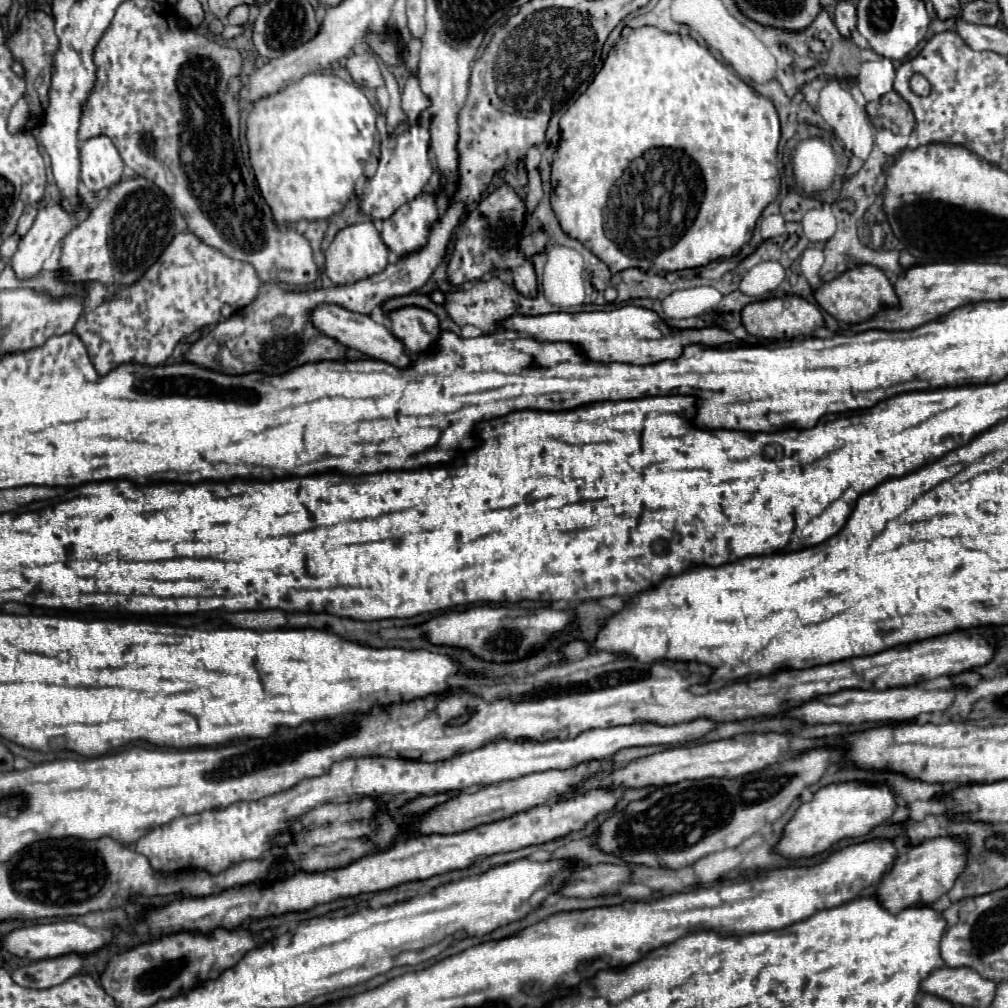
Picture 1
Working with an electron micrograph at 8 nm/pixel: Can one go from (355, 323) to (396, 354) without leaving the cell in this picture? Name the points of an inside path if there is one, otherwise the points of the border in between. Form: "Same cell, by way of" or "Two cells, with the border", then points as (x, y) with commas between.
Same cell, by way of (371, 345)

